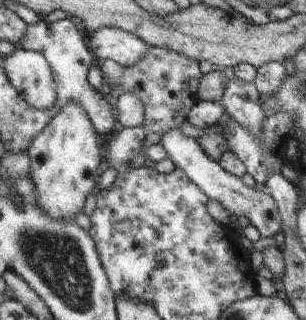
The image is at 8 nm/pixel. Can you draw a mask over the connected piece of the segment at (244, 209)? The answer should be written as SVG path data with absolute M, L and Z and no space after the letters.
M180 129L168 130L159 136L159 144L165 149L168 161L172 162L171 165L180 168L186 177L207 195L207 199L218 201L230 215L244 215L252 227L258 231L260 238L273 237L281 230L281 217L277 205L266 191L248 187L239 177L226 173L218 162L212 161L201 152L194 139L181 135Z

